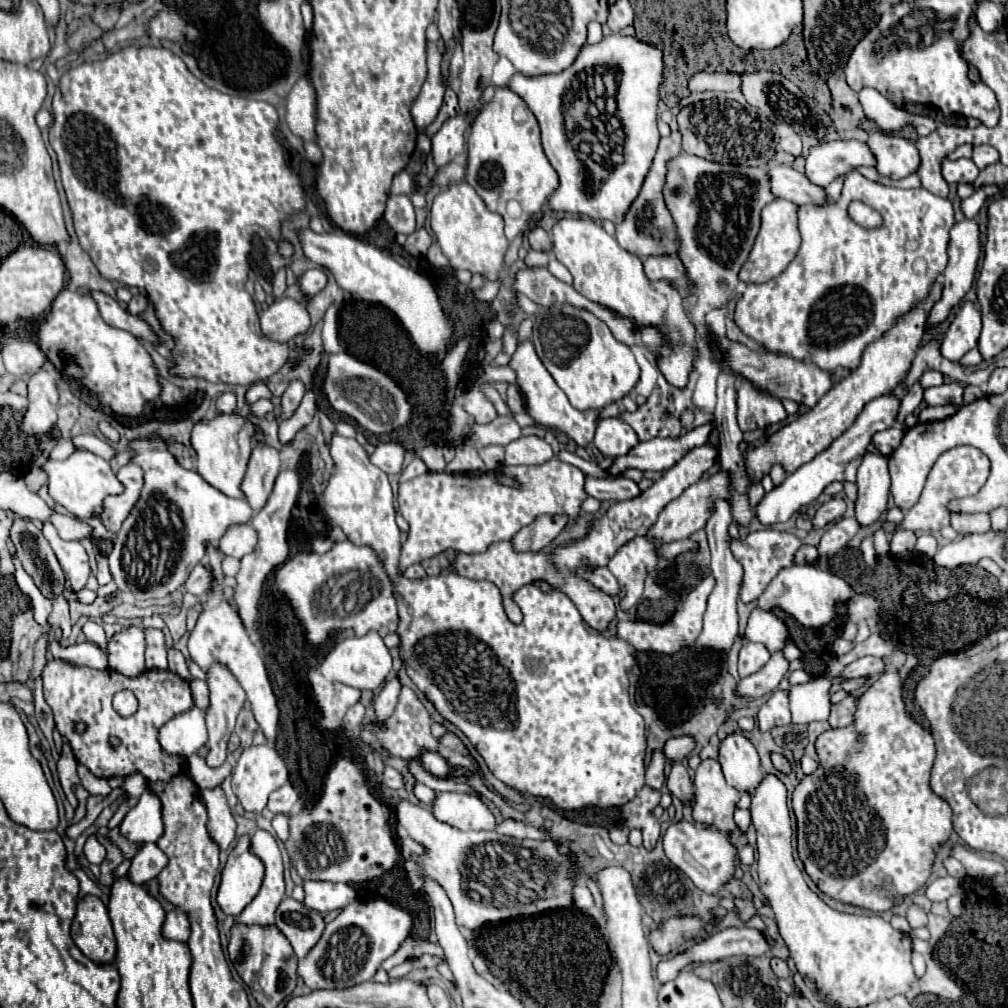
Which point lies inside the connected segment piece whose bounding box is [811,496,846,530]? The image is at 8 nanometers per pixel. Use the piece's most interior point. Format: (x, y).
(833, 510)

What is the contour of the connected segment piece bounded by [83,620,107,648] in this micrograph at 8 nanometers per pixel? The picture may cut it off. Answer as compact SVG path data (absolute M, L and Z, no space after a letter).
M89 620L89 622L83 626L83 632L85 632L85 636L87 636L89 640L93 640L93 642L99 644L101 648L105 648L105 642L107 642L107 640L105 640L105 636L103 636L103 630L101 630L95 622Z

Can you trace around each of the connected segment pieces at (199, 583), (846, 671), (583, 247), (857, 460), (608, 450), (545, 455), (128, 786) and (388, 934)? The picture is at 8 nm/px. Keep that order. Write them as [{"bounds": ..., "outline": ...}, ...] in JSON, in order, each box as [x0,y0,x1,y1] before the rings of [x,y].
[{"bounds":[183,562,213,598],"outline":[[[201,562],[201,564],[197,564],[197,566],[193,568],[193,572],[189,574],[189,578],[185,580],[183,590],[191,592],[191,594],[195,594],[195,596],[199,596],[199,598],[203,598],[203,596],[211,590],[211,586],[213,586],[211,572],[209,572],[207,566]]]},{"bounds":[839,658,885,682],"outline":[[[859,658],[855,662],[851,662],[849,666],[843,668],[843,672],[839,674],[841,682],[847,682],[851,678],[859,678],[859,676],[879,676],[885,670],[885,662],[881,658]]]},{"bounds":[553,218,699,388],"outline":[[[563,218],[553,226],[553,252],[555,258],[567,266],[573,276],[573,288],[623,318],[633,322],[633,330],[653,326],[661,332],[667,352],[659,352],[657,366],[667,382],[675,388],[685,388],[689,374],[695,368],[699,358],[697,330],[687,318],[681,296],[669,280],[651,282],[643,274],[641,258],[623,250],[613,236],[609,236],[597,222],[591,218]]]},{"bounds":[757,392,901,526],"outline":[[[893,392],[887,394],[887,396],[873,398],[863,408],[863,412],[857,416],[855,424],[843,436],[839,436],[827,450],[823,450],[821,454],[817,454],[813,458],[813,462],[809,462],[809,464],[797,468],[793,474],[789,474],[781,486],[773,488],[773,492],[769,492],[769,494],[763,496],[761,504],[757,506],[757,518],[759,518],[759,522],[763,526],[773,526],[777,522],[787,522],[803,506],[809,506],[823,492],[823,488],[827,484],[831,484],[833,480],[855,482],[857,466],[861,464],[861,458],[863,458],[863,454],[865,454],[865,450],[867,450],[867,446],[871,442],[871,436],[877,430],[887,430],[887,428],[891,428],[897,422],[899,406],[901,406],[901,400]]]},{"bounds":[593,418,637,458],"outline":[[[605,418],[599,422],[593,446],[603,454],[617,458],[621,454],[627,454],[633,446],[637,446],[637,434],[629,424],[625,424],[619,418]]]},{"bounds":[505,436,553,466],"outline":[[[521,436],[505,446],[505,466],[539,466],[551,460],[553,448],[539,436]]]},{"bounds":[121,774,147,798],"outline":[[[133,774],[133,776],[125,778],[121,784],[121,790],[127,798],[139,798],[145,788],[147,788],[147,784],[145,784],[145,778],[141,774]]]},{"bounds":[297,900,413,990],"outline":[[[385,900],[353,902],[341,910],[341,914],[325,926],[323,936],[309,954],[299,960],[297,974],[311,990],[349,988],[373,978],[383,960],[393,956],[401,942],[407,938],[413,926],[413,918]]]}]

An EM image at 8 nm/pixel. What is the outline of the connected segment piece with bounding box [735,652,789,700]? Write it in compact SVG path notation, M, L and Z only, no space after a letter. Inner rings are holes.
M781 652L771 654L771 660L767 662L765 668L737 682L735 686L737 696L747 698L747 700L757 700L765 694L771 694L773 690L777 690L781 678L787 674L787 668L789 668L789 662L783 658Z

